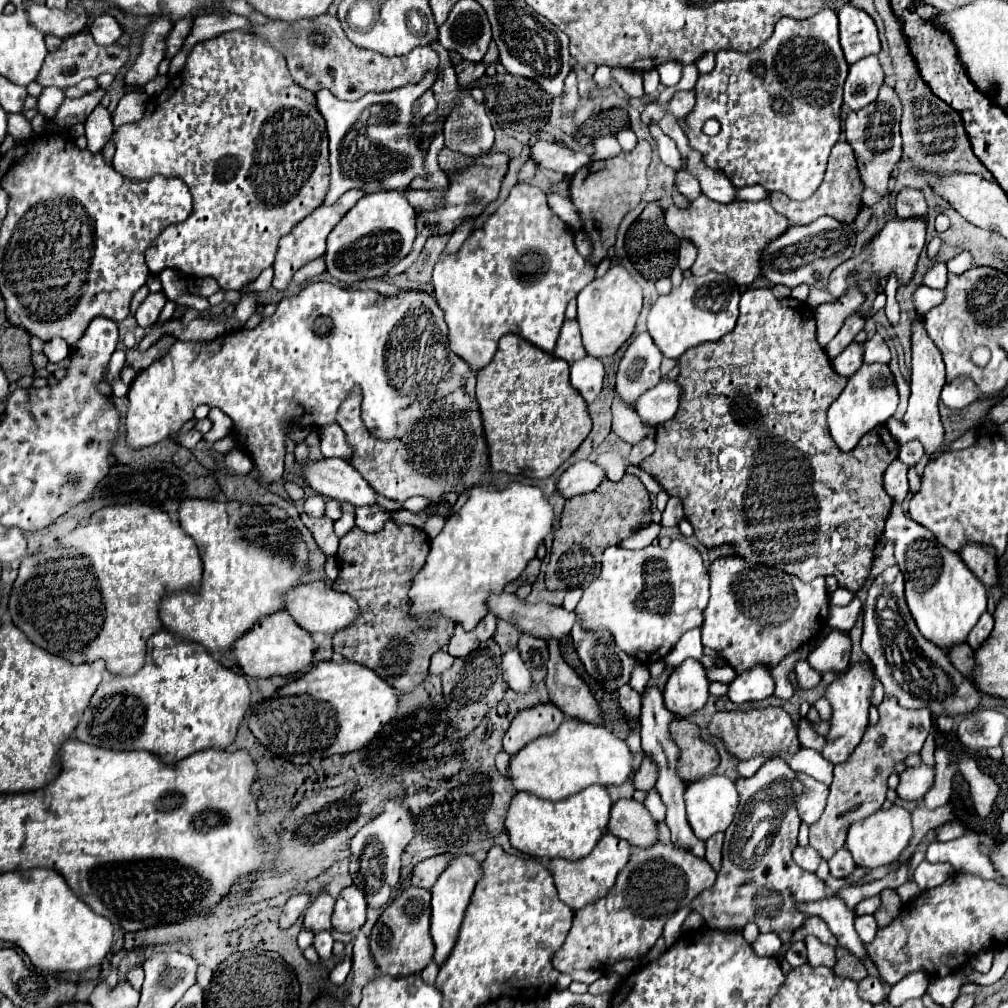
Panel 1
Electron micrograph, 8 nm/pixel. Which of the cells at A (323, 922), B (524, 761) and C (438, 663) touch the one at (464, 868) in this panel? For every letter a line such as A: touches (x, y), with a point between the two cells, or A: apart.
A: apart
B: apart
C: apart

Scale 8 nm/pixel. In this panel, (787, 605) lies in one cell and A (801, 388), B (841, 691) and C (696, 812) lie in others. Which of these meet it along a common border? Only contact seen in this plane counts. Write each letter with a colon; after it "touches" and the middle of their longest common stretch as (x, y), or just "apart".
A: touches (779, 569)
B: apart
C: apart

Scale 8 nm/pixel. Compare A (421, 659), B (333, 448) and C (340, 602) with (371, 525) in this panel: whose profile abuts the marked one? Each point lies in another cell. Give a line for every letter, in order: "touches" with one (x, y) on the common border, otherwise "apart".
A: touches (372, 532)
B: apart
C: apart

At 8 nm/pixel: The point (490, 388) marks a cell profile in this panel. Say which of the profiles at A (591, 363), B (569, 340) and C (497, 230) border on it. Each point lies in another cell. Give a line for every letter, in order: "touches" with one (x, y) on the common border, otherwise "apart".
A: touches (576, 387)
B: touches (560, 358)
C: touches (523, 339)

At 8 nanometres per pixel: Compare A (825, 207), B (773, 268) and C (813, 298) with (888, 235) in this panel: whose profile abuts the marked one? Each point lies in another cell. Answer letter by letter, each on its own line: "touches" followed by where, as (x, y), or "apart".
A: apart
B: touches (835, 268)
C: touches (831, 293)

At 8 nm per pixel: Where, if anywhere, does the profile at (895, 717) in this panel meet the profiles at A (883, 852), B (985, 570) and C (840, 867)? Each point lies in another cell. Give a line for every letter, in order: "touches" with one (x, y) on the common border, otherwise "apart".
A: touches (856, 821)
B: apart
C: touches (835, 853)

